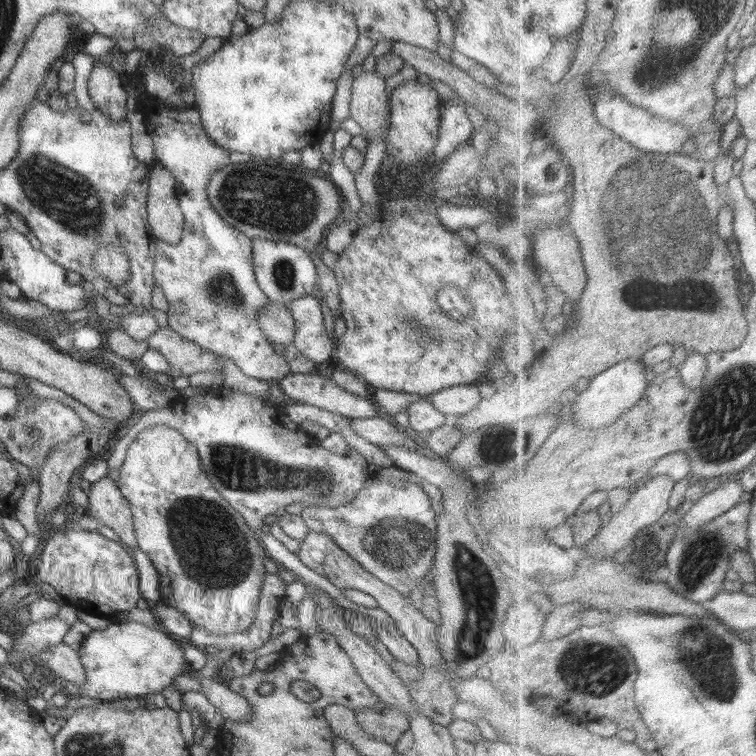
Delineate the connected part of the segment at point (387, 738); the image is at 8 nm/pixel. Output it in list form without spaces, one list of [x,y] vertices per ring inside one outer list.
[[[390,703],[358,712],[356,720],[368,737],[392,746],[397,744],[410,726],[408,713],[400,712],[400,707]]]

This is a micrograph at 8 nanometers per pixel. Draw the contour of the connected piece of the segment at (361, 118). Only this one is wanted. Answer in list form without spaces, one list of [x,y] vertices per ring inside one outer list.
[[[362,71],[352,82],[352,94],[350,99],[350,117],[353,118],[364,130],[364,136],[369,139],[374,136],[382,137],[386,142],[386,135],[390,128],[389,92],[385,84],[385,78],[376,71]]]

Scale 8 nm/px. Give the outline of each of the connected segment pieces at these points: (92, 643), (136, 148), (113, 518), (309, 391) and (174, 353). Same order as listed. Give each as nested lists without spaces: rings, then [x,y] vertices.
[[[110,622],[104,630],[92,630],[77,650],[86,670],[86,679],[79,686],[78,696],[113,701],[162,692],[172,685],[178,674],[186,674],[185,646],[186,642],[173,638],[161,627],[152,628],[142,622]]]
[[[137,107],[134,115],[128,121],[130,122],[130,142],[134,155],[140,162],[153,167],[157,159],[154,154],[153,138],[147,128],[146,116]]]
[[[106,476],[88,487],[88,508],[82,512],[96,518],[100,525],[106,525],[119,536],[127,548],[138,547],[134,535],[134,519],[128,499],[120,492],[117,482]]]
[[[290,373],[278,381],[278,385],[282,389],[283,395],[295,403],[316,406],[317,408],[322,408],[323,410],[334,414],[340,414],[341,416],[352,420],[358,418],[375,418],[383,415],[372,400],[372,397],[356,396],[355,394],[344,390],[344,388],[340,388],[340,386],[332,379],[319,375],[318,373]]]
[[[169,327],[161,328],[146,341],[149,349],[163,354],[170,362],[170,374],[190,376],[196,372],[219,372],[224,377],[224,368],[214,352],[206,351],[196,344],[185,340]]]

